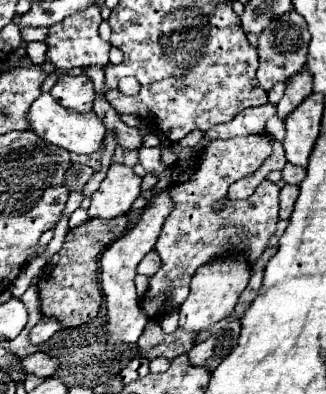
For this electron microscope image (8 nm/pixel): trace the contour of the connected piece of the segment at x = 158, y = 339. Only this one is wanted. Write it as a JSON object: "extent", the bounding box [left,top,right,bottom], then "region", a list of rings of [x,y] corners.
{"extent":[136,322,198,360],"region":[[[148,322],[142,336],[138,338],[136,346],[140,348],[140,356],[144,356],[146,360],[152,360],[156,356],[166,356],[166,358],[172,360],[178,354],[188,352],[192,348],[196,336],[198,334],[184,332],[180,328],[174,334],[164,334],[160,324]]]}

